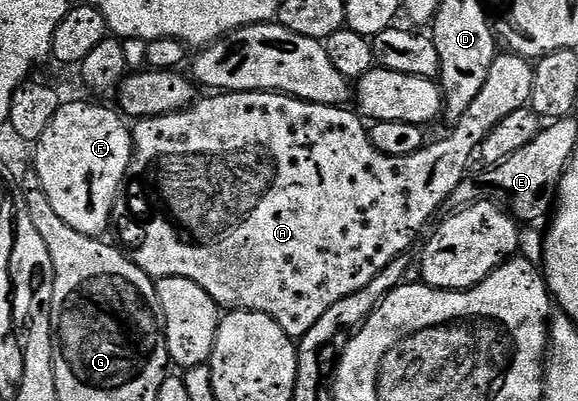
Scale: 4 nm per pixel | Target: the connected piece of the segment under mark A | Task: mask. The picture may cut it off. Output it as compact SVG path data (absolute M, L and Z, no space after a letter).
M499 52L488 71L488 79L484 79L480 95L472 99L468 111L464 111L461 119L451 128L454 130L443 141L438 141L435 145L427 144L407 157L393 157L376 151L363 118L353 108L317 105L311 101L302 101L298 97L289 97L287 93L218 91L213 95L206 95L203 101L202 98L195 100L194 104L187 105L178 113L141 118L132 129L134 154L126 172L126 180L114 197L113 228L118 228L118 237L122 240L121 248L125 256L149 277L192 279L200 283L200 287L204 287L204 291L208 291L208 295L212 295L212 299L223 310L250 309L254 313L266 313L276 323L280 323L282 330L290 337L300 338L312 328L316 319L320 319L320 315L324 315L324 311L328 311L328 307L332 307L332 303L340 303L340 299L360 291L360 287L368 287L368 283L372 283L372 279L376 279L376 275L380 275L380 271L384 271L388 263L408 253L407 250L413 247L414 240L423 236L422 228L433 219L442 204L445 206L449 202L458 184L467 177L471 168L470 160L473 157L475 160L492 127L496 127L500 119L508 119L512 111L520 111L529 106L533 78L534 65L527 58L521 57L519 53Z

